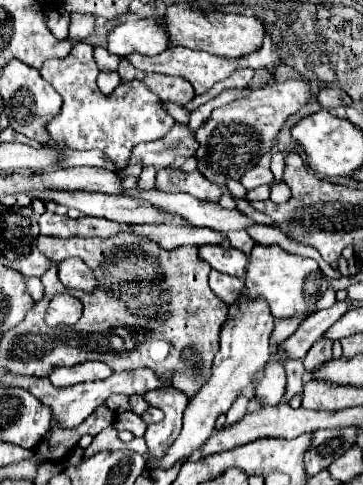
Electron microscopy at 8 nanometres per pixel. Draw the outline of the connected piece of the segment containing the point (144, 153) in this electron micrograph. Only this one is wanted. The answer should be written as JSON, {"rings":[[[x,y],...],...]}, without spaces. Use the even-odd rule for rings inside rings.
{"rings":[[[175,123],[169,133],[157,141],[141,143],[133,147],[131,161],[141,161],[143,165],[153,165],[155,169],[171,165],[177,157],[191,157],[199,149],[195,133],[189,131],[187,123]]]}

